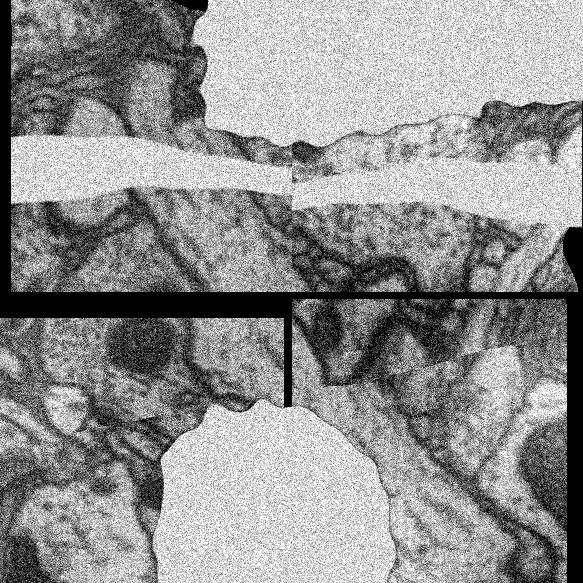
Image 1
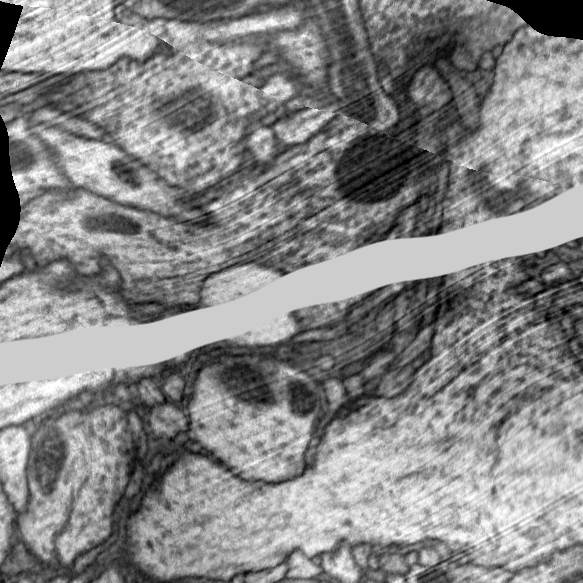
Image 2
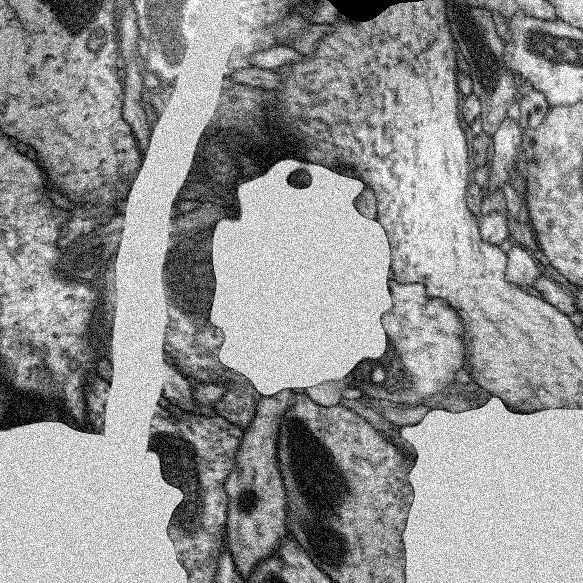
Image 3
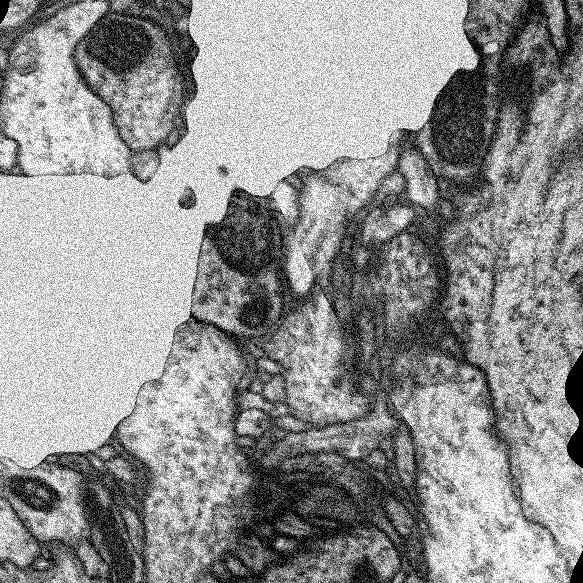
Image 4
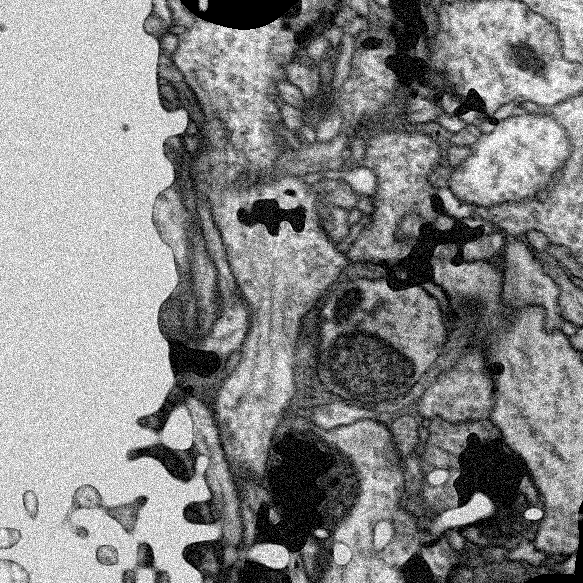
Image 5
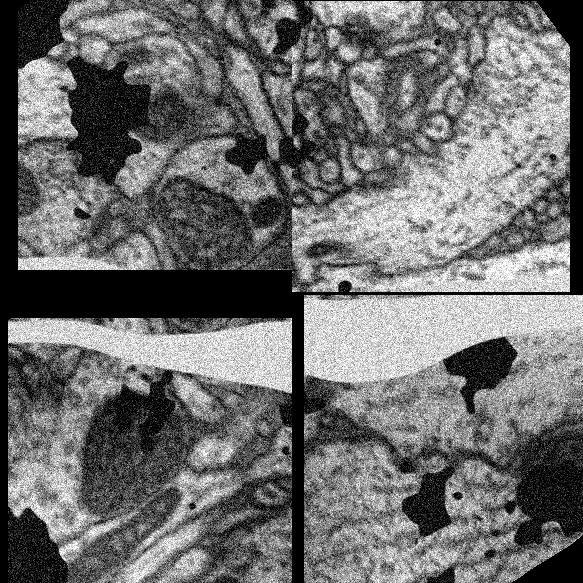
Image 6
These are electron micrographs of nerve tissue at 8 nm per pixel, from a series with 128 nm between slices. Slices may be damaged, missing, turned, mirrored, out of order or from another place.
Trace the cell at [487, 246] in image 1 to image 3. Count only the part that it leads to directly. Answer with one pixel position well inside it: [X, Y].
[522, 267]

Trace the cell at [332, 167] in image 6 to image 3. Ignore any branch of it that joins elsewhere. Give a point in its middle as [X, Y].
[367, 210]

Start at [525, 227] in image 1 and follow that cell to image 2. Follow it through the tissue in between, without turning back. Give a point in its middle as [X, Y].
[340, 566]

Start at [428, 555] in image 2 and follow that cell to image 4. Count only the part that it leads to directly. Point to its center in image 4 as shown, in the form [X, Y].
[122, 469]

